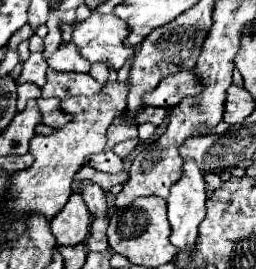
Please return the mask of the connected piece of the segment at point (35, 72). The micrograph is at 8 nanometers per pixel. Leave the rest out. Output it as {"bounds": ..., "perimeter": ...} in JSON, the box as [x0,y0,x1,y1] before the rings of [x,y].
{"bounds":[17,52,47,88],"perimeter":[[[31,52],[31,56],[29,56],[29,60],[25,62],[25,66],[23,66],[23,72],[21,72],[21,76],[17,78],[17,82],[19,84],[23,84],[23,82],[33,82],[33,84],[37,84],[39,88],[43,88],[45,86],[45,80],[47,80],[47,76],[45,76],[45,72],[47,72],[47,60],[43,58],[43,54],[41,52]]]}

